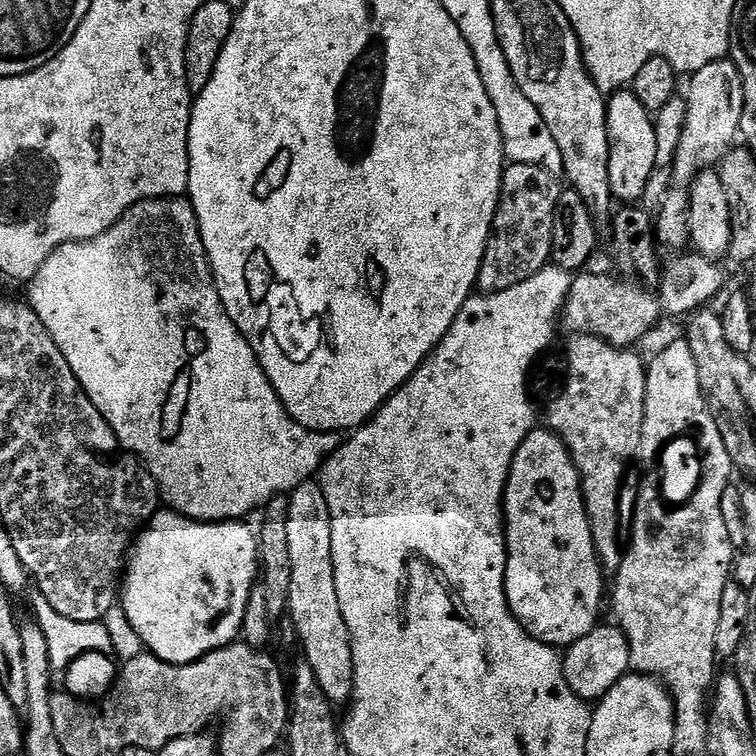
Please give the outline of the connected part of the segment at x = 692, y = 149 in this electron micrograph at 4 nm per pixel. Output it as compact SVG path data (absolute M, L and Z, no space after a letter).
M728 58L714 60L691 77L692 85L686 91L688 113L681 130L674 167L677 177L695 177L697 172L703 172L723 160L737 143L742 110L746 107L746 80L740 77L739 70L730 61Z

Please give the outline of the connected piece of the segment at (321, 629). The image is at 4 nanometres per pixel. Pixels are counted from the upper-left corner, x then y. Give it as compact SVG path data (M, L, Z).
M315 479L292 489L288 496L288 521L286 535L290 538L290 594L287 615L290 617L295 635L304 643L306 662L314 670L326 698L333 705L347 705L352 698L354 678L354 654L352 635L342 616L342 606L338 606L338 586L334 586L334 562L332 561L332 519L326 506L326 494Z

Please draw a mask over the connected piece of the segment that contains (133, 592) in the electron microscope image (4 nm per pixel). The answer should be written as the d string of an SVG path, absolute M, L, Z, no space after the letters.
M171 510L157 511L156 515L148 521L146 527L135 537L134 543L126 557L126 571L122 576L122 607L127 613L130 622L141 636L147 651L153 652L160 659L168 663L184 664L194 663L202 659L208 652L235 641L241 635L244 615L247 604L250 602L252 589L258 584L258 561L260 549L258 536L255 531L247 528L244 522L201 522L189 520L178 512Z

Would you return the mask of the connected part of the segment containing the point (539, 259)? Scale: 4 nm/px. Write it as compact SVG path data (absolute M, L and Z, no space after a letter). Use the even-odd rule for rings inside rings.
M509 163L505 167L500 205L496 208L492 236L488 239L480 267L478 284L485 293L518 286L518 282L526 282L526 278L549 267L561 191L561 185L556 185L555 178L536 164Z

